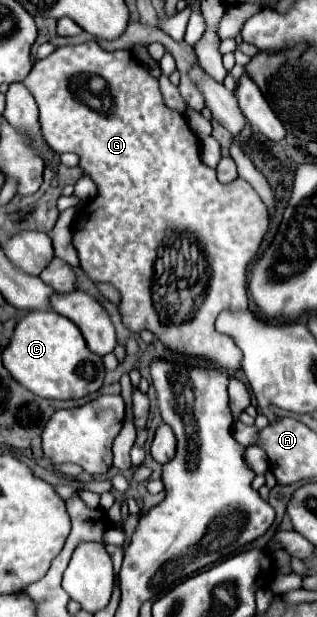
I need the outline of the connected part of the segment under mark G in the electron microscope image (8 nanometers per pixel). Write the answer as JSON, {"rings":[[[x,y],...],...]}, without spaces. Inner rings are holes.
{"rings":[[[97,42],[61,46],[35,62],[23,82],[31,88],[39,106],[45,142],[59,154],[79,154],[79,166],[99,188],[95,200],[77,212],[73,246],[83,272],[91,282],[107,282],[119,290],[121,320],[133,334],[151,330],[171,352],[207,360],[219,370],[237,372],[243,358],[241,350],[229,336],[215,332],[215,320],[225,308],[241,310],[249,304],[249,266],[255,262],[269,228],[267,208],[259,194],[241,178],[229,184],[217,180],[215,170],[201,162],[199,140],[185,116],[165,106],[159,80],[129,50],[107,52]]]}

